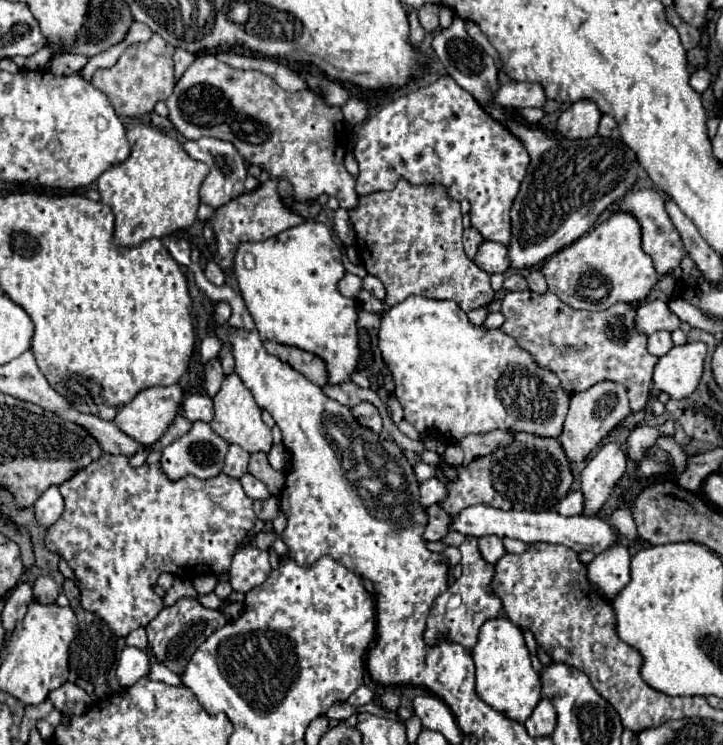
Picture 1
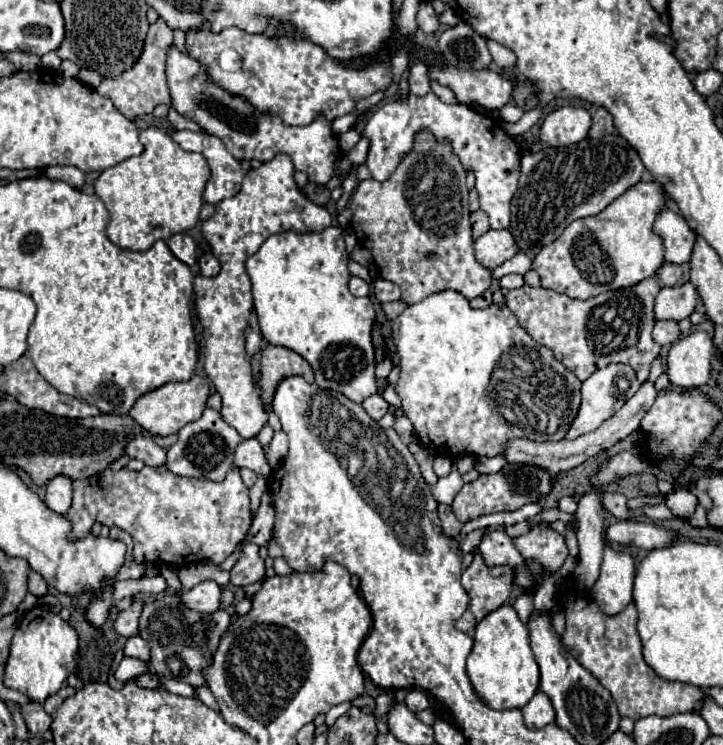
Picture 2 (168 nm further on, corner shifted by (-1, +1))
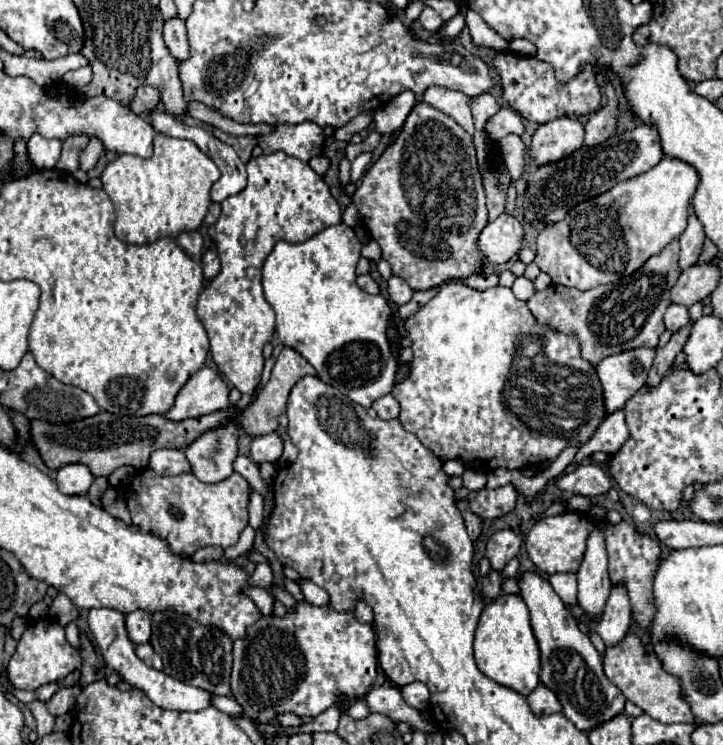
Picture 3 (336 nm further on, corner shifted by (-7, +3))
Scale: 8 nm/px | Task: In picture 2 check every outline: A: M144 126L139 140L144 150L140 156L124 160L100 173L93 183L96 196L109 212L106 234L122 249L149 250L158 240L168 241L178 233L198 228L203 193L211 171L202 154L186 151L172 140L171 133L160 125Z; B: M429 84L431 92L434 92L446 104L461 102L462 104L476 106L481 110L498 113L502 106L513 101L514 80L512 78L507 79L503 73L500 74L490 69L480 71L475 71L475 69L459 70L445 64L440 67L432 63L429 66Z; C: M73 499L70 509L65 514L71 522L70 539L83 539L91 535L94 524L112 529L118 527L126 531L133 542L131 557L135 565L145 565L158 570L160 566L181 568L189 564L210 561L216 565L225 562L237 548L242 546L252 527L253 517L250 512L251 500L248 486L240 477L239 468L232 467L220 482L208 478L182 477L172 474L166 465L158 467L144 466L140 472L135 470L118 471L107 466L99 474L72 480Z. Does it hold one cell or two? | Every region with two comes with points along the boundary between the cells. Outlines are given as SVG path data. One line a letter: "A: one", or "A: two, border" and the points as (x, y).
A: one
B: two, border (429, 79), (436, 79), (445, 85), (457, 101)
C: one

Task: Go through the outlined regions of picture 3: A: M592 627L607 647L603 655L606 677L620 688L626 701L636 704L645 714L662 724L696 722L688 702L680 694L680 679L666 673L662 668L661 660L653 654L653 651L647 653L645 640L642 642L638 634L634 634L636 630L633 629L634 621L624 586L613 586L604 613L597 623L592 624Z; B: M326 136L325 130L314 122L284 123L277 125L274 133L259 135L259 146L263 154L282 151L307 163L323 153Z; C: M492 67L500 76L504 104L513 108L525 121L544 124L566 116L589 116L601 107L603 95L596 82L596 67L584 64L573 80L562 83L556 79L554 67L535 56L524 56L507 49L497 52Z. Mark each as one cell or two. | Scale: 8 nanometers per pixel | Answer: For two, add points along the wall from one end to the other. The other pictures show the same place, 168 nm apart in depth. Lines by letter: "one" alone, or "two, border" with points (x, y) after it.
A: two, border (632, 629), (617, 643), (607, 647)
B: one
C: one

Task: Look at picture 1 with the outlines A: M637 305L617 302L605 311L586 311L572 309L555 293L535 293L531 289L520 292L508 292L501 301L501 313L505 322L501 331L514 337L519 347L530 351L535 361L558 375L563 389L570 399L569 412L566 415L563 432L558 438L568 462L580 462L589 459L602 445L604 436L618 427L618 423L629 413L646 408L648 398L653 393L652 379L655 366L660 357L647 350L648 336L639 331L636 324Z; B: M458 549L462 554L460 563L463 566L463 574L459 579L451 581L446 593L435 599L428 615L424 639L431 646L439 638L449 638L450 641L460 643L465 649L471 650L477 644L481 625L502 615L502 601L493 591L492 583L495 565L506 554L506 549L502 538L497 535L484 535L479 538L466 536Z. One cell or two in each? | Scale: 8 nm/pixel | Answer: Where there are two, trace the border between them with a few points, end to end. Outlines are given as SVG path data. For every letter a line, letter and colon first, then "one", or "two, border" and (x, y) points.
A: two, border (571, 396), (599, 380), (614, 380), (626, 389), (631, 412)
B: two, border (478, 538), (477, 545), (480, 554), (494, 565)

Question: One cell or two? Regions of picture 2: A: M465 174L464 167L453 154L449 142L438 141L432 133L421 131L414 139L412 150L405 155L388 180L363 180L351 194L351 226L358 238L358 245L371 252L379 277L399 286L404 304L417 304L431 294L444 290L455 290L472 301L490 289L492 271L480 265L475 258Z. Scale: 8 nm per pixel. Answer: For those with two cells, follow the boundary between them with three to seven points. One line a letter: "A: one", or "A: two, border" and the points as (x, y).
A: one

